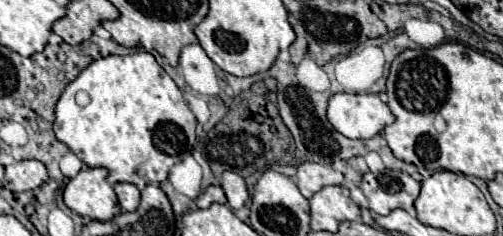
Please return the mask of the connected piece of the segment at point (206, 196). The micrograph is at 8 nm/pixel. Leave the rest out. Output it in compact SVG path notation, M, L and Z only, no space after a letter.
M215 185L207 187L207 191L197 199L197 207L199 209L207 209L213 203L227 203L227 197L225 197L223 189L221 187L215 187Z

